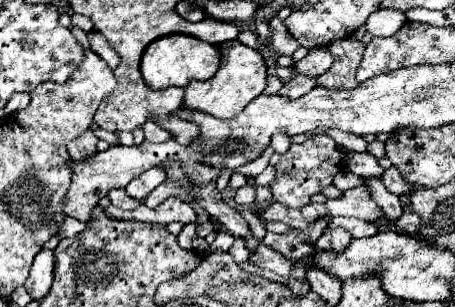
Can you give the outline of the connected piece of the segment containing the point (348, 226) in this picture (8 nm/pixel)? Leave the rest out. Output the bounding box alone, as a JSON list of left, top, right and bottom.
[327,218,377,238]

